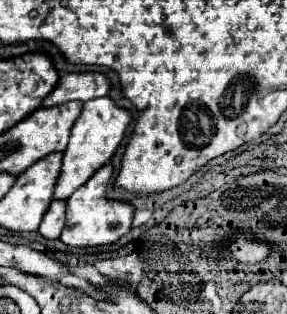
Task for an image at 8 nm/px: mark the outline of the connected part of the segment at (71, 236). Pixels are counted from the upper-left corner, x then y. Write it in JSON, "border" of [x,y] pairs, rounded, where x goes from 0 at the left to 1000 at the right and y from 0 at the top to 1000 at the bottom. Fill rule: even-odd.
{"border":[[[373,519],[359,525],[289,602],[268,602],[240,634],[233,634],[233,710],[213,742],[213,768],[254,787],[296,787],[296,780],[373,780],[449,742],[456,710],[463,710],[463,678],[470,659],[449,640],[408,640],[408,634],[373,634],[373,589],[394,551],[394,525]]]}

